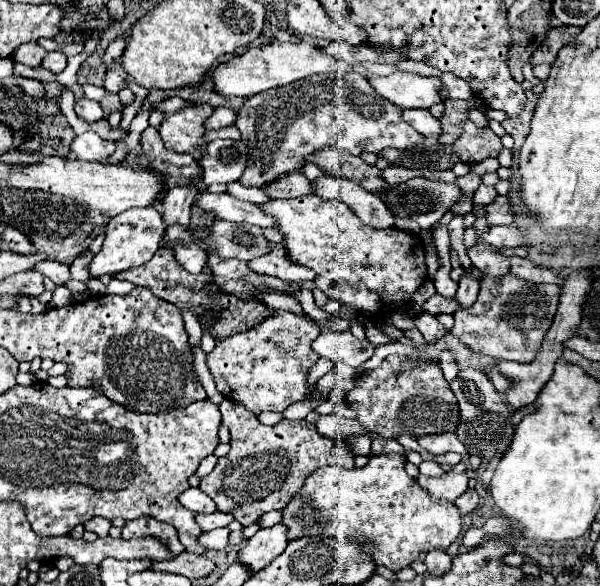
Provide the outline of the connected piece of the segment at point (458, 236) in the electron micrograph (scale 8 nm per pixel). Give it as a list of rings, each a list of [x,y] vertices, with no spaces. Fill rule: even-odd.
[[[454,216],[454,220],[448,224],[448,234],[450,234],[450,244],[456,250],[462,267],[466,272],[472,272],[472,263],[464,245],[464,226],[462,226],[462,222],[464,222],[464,218]]]

